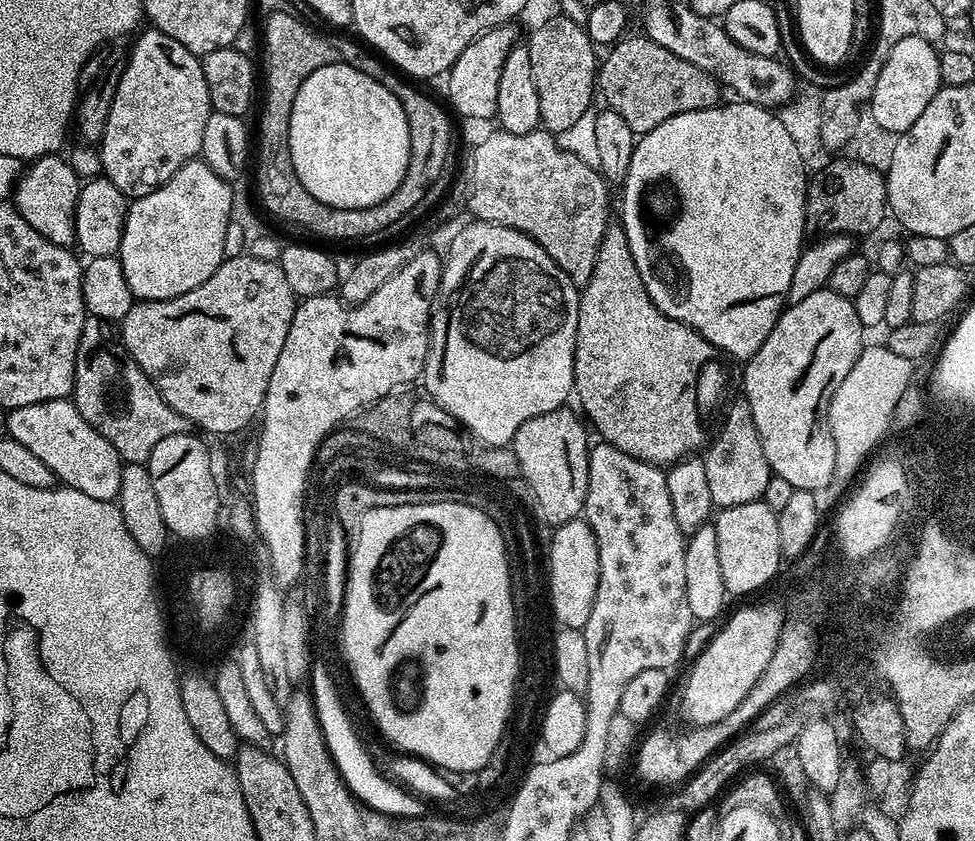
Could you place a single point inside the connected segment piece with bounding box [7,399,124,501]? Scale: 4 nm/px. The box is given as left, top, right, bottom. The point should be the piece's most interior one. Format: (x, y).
(55, 432)

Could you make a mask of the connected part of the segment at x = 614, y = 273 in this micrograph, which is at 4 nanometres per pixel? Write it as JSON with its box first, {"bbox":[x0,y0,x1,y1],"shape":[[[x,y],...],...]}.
{"bbox":[574,223,714,466],"shape":[[[609,223],[606,234],[602,238],[602,246],[598,250],[598,258],[594,262],[592,277],[579,289],[579,293],[578,330],[576,331],[576,349],[574,350],[574,396],[575,399],[580,399],[580,404],[584,407],[585,413],[583,412],[583,415],[586,417],[587,423],[591,425],[594,432],[594,427],[596,427],[596,432],[600,435],[597,437],[603,443],[612,444],[618,450],[622,450],[642,462],[657,466],[679,464],[681,460],[693,455],[700,443],[702,443],[701,445],[705,443],[704,424],[700,421],[702,411],[696,403],[696,382],[699,378],[700,368],[713,359],[714,349],[712,345],[706,342],[706,338],[702,338],[697,334],[689,324],[683,324],[666,314],[662,314],[662,310],[658,310],[654,306],[650,294],[646,294],[646,286],[638,274],[638,266],[630,254],[630,246],[626,242],[626,234],[619,223]]]}

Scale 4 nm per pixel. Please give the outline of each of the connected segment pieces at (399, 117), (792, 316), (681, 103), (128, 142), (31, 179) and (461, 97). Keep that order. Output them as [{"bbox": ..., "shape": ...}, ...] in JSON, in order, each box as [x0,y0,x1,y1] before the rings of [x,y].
[{"bbox":[288,62,410,208],"shape":[[[343,62],[314,70],[314,74],[298,86],[298,94],[292,99],[288,145],[302,186],[306,186],[318,202],[326,202],[331,208],[374,206],[390,198],[408,173],[410,130],[402,102],[394,98],[394,94],[390,94],[375,76],[362,74],[362,70]]]},{"bbox":[743,286,866,493],"shape":[[[825,286],[819,288],[814,294],[810,294],[806,298],[802,298],[802,302],[797,304],[788,304],[784,311],[780,313],[778,322],[774,326],[774,330],[770,330],[770,338],[766,338],[766,342],[762,342],[762,346],[756,353],[749,358],[743,365],[744,368],[744,396],[743,399],[750,406],[750,414],[754,418],[754,430],[758,430],[758,438],[762,442],[762,454],[766,454],[766,462],[770,469],[771,475],[778,478],[786,478],[786,482],[790,482],[792,489],[801,488],[807,492],[819,493],[820,488],[827,489],[832,480],[835,470],[835,442],[831,436],[831,428],[828,425],[828,404],[831,402],[831,396],[834,394],[842,380],[846,378],[860,356],[866,345],[866,330],[862,326],[862,322],[858,322],[858,314],[856,313],[856,305],[851,299],[842,294],[832,291],[831,288]]]},{"bbox":[598,34,721,134],"shape":[[[643,34],[625,35],[607,49],[608,57],[598,64],[598,92],[604,95],[603,103],[626,118],[626,126],[634,134],[643,134],[662,126],[666,118],[690,114],[694,110],[715,108],[721,103],[721,85],[712,73],[670,54]]]},{"bbox":[98,26,213,198],"shape":[[[151,26],[145,29],[144,33],[141,31],[135,37],[136,45],[127,53],[125,72],[118,82],[105,133],[98,143],[103,176],[114,182],[114,186],[118,186],[126,198],[150,194],[167,182],[182,165],[197,159],[206,122],[213,113],[210,94],[206,90],[206,78],[200,65],[201,57],[186,50],[182,42],[174,42],[170,34],[162,34]]]},{"bbox":[16,155,81,249],"shape":[[[63,155],[41,156],[39,160],[31,161],[16,181],[16,208],[22,214],[22,218],[26,218],[26,222],[30,222],[30,226],[34,226],[38,234],[42,234],[42,238],[59,248],[71,249],[76,243],[74,214],[81,183],[81,178],[76,176]]]},{"bbox":[446,23,518,119],"shape":[[[511,23],[499,24],[489,32],[483,32],[477,40],[470,42],[470,46],[466,46],[466,50],[462,50],[460,57],[453,62],[446,76],[449,100],[447,103],[457,117],[488,119],[495,117],[498,106],[498,78],[502,78],[506,56],[518,44],[516,32],[512,27]]]}]

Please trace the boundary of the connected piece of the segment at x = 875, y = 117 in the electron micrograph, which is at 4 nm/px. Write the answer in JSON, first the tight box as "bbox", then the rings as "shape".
{"bbox":[870,37,941,134],"shape":[[[924,37],[903,38],[890,52],[886,64],[874,85],[870,101],[870,118],[884,130],[897,134],[910,130],[918,122],[918,114],[930,106],[930,98],[941,90],[938,62],[940,52],[937,45]]]}

